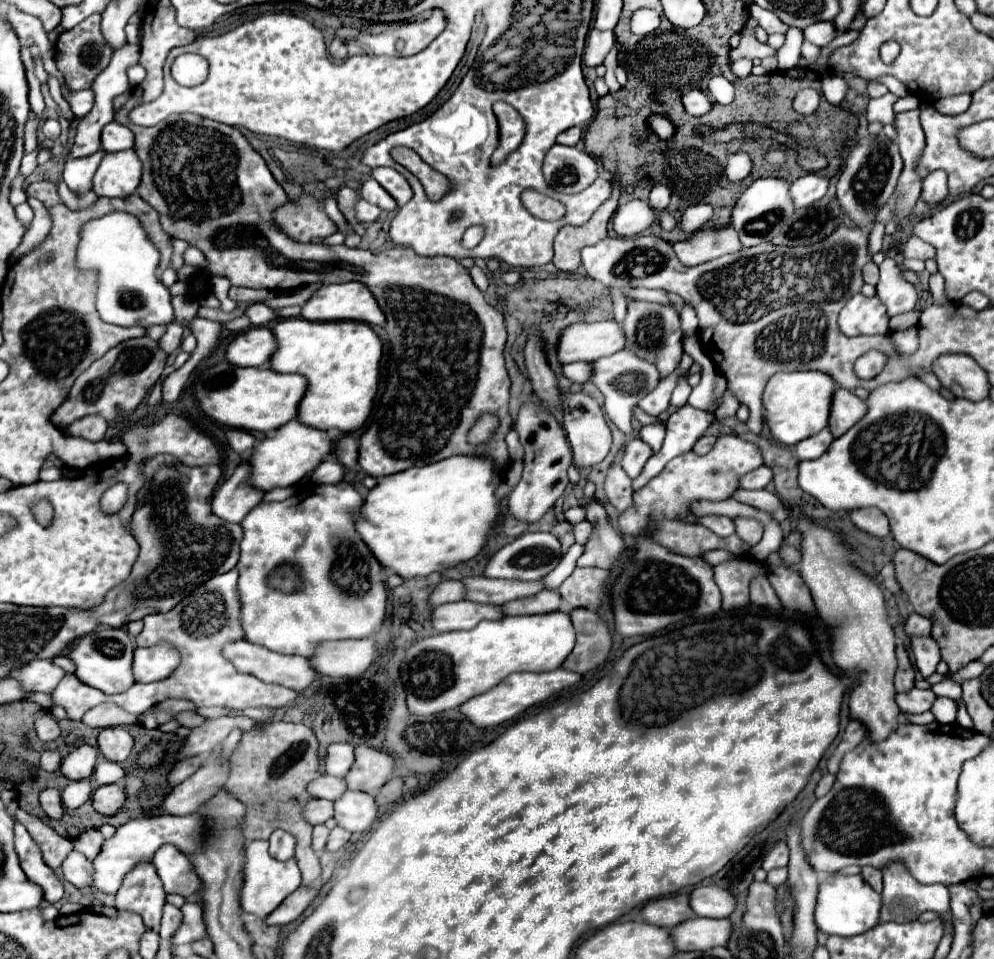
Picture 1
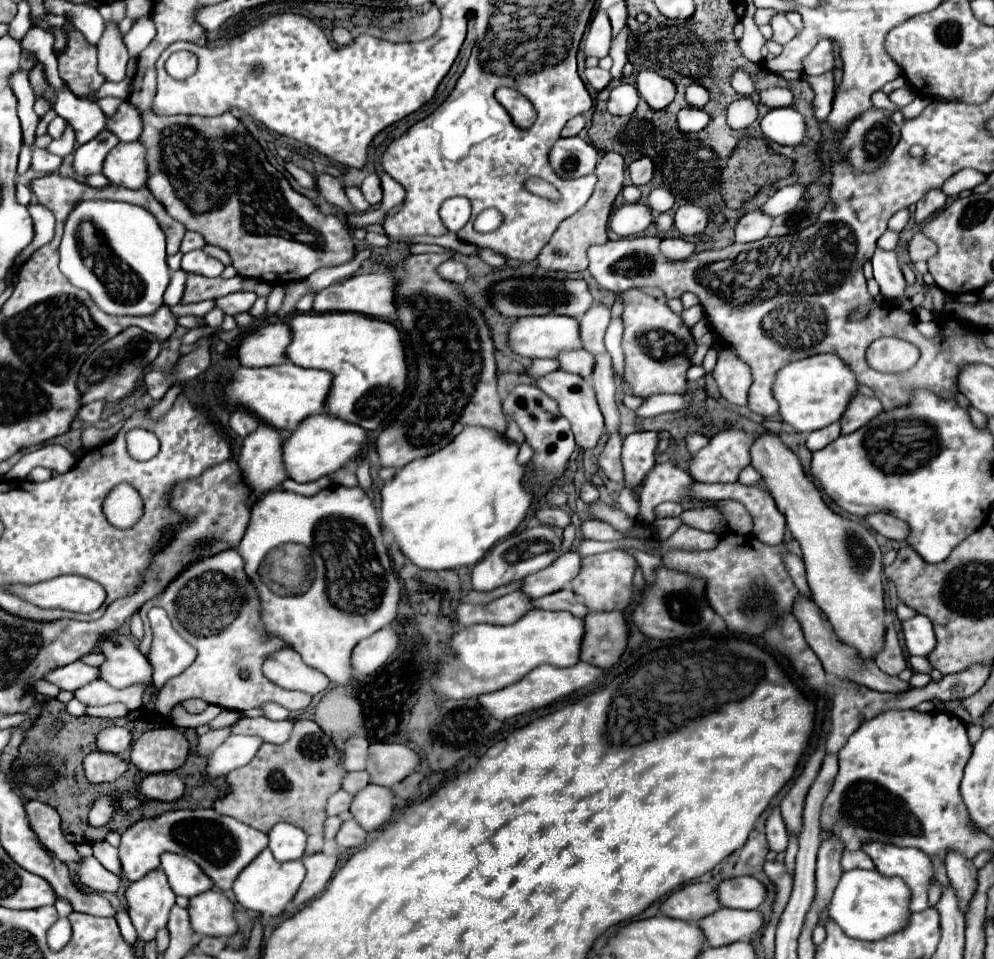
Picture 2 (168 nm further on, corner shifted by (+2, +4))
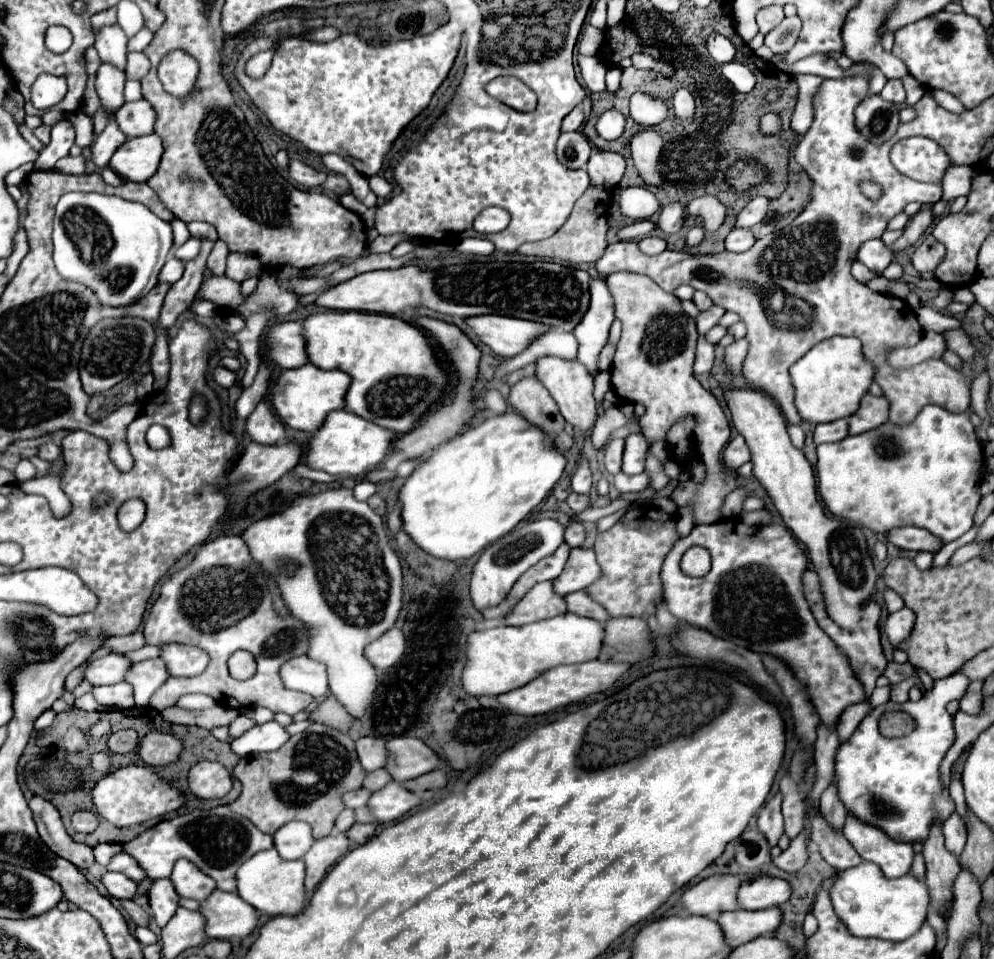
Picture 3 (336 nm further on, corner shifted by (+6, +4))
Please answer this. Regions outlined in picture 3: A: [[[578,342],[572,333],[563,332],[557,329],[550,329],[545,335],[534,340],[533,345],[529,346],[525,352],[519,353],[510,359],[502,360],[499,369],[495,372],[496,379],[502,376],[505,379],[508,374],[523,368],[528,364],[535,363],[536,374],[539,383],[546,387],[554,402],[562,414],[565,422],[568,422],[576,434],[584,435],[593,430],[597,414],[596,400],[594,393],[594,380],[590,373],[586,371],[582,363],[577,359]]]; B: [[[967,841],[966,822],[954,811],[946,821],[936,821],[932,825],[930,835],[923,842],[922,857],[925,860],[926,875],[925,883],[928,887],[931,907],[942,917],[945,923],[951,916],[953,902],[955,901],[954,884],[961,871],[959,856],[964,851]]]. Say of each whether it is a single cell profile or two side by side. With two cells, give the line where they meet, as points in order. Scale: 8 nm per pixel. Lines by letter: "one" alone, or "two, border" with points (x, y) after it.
A: two, border (576, 359), (561, 359), (554, 355), (545, 355), (534, 362)
B: two, border (942, 822), (940, 826), (944, 846), (958, 857)

